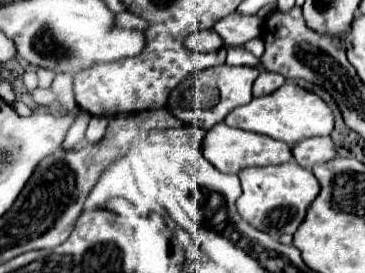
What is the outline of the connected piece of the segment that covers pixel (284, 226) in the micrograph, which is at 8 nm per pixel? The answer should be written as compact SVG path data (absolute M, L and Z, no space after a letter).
M288 161L274 167L250 167L240 173L242 195L236 203L238 213L250 225L260 231L270 233L272 237L280 237L284 233L294 235L300 223L306 217L310 203L318 197L318 179L310 169L300 167L296 161Z

